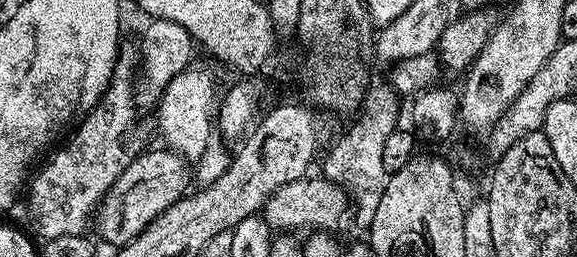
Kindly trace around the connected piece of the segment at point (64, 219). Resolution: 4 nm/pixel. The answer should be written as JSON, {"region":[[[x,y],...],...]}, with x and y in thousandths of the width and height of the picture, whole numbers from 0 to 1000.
{"region":[[[211,179],[203,206],[189,342],[175,389],[132,482],[127,545],[114,572],[101,568],[90,591],[92,619],[80,615],[78,654],[55,685],[47,728],[50,821],[57,833],[59,875],[71,895],[73,934],[109,922],[109,907],[144,914],[156,895],[165,809],[213,661],[210,537],[229,502],[241,428],[234,397],[234,296],[239,276],[239,187]]]}

